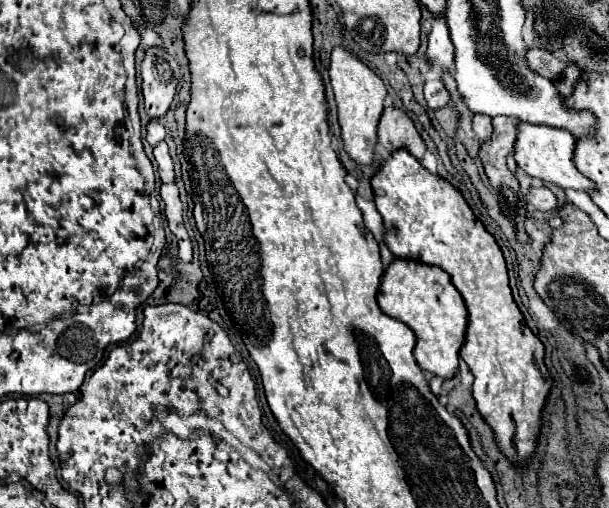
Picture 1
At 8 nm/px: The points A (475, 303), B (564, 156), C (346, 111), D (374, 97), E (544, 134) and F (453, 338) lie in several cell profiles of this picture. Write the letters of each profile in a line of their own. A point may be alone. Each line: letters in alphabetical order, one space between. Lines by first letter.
A
B E
C D
F

